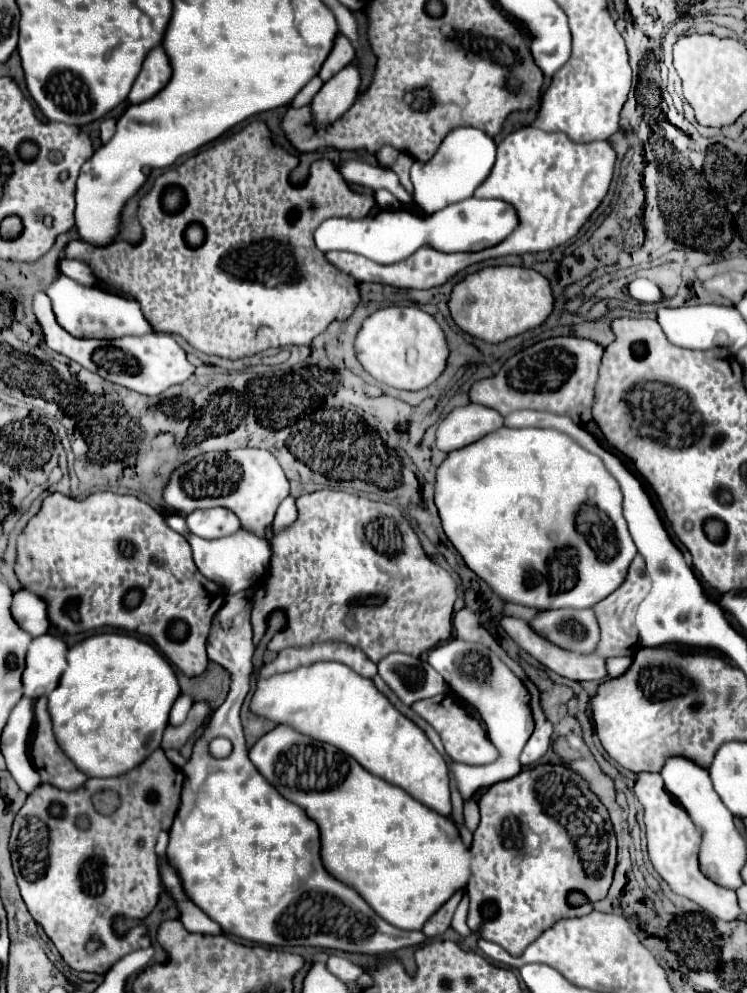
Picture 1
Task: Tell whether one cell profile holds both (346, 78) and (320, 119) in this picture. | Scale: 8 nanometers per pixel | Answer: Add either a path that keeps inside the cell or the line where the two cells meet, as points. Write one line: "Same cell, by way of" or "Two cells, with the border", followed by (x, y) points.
Same cell, by way of (330, 97)

